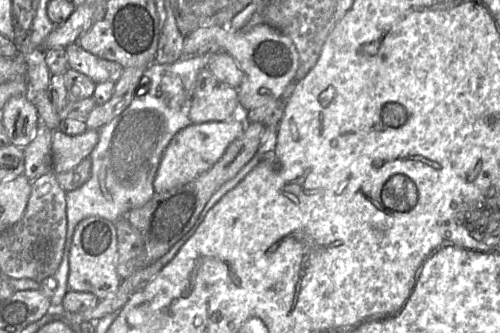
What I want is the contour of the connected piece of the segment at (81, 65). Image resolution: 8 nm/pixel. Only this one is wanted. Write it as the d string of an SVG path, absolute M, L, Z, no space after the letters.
M78 43L66 48L68 66L86 76L96 84L105 81L116 82L124 68L115 61L102 59L86 50Z

